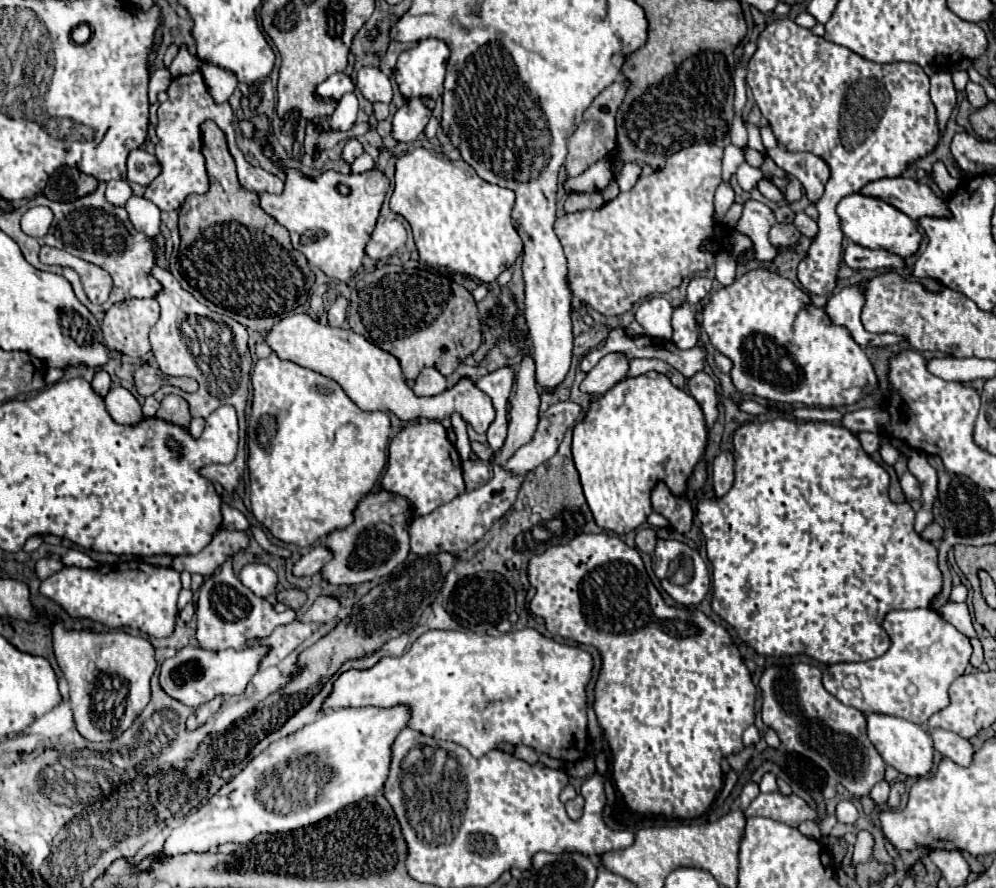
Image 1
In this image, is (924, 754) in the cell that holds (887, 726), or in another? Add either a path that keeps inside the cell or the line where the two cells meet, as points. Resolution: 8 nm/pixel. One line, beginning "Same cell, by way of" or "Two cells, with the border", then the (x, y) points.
Same cell, by way of (898, 727), (922, 756)

